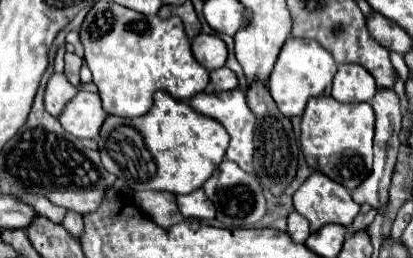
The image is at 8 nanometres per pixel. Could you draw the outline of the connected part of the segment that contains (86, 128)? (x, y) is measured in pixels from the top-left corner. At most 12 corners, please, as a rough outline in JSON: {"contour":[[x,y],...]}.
{"contour":[[79,91],[59,121],[79,139],[95,139],[107,113],[99,95]]}

